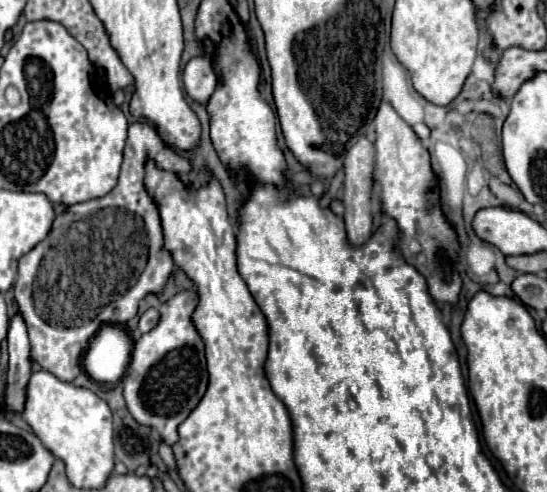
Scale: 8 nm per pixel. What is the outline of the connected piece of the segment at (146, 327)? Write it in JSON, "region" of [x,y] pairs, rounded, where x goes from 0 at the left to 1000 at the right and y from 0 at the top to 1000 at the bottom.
{"region":[[[272,626],[272,630],[254,646],[254,675],[265,679],[265,675],[280,671],[280,667],[287,663],[287,654],[291,654],[291,630]]]}

